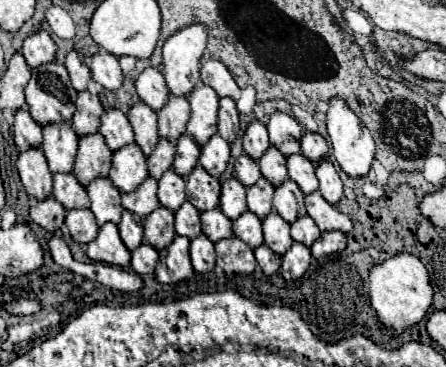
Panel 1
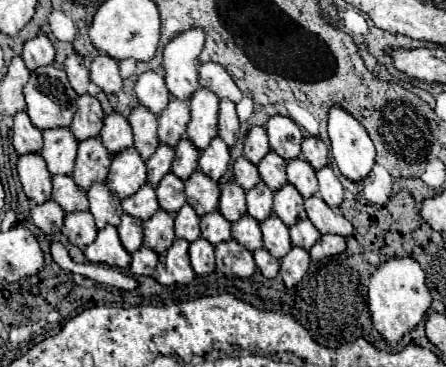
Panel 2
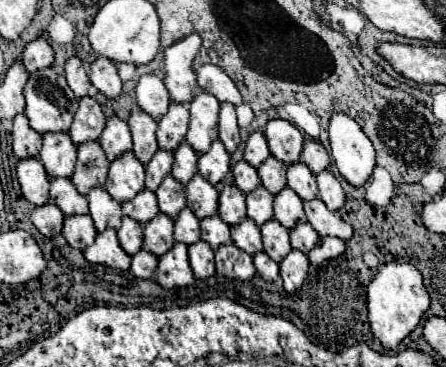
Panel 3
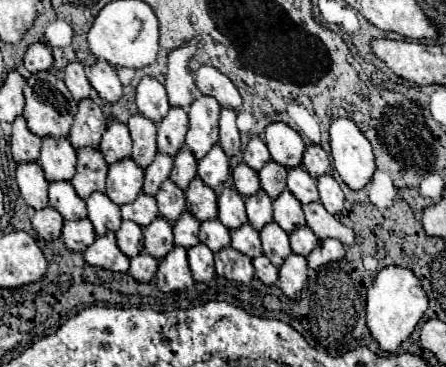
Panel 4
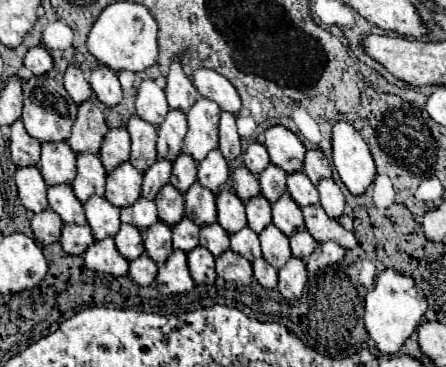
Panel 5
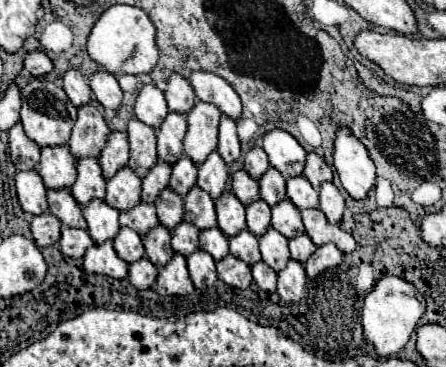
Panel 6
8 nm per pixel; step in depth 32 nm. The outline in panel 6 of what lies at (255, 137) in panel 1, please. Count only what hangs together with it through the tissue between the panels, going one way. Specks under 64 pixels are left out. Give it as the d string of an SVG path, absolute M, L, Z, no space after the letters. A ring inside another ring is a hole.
M254 146L248 150L246 154L246 162L244 162L244 170L254 178L254 180L260 180L260 176L270 168L268 164L268 156L262 148Z

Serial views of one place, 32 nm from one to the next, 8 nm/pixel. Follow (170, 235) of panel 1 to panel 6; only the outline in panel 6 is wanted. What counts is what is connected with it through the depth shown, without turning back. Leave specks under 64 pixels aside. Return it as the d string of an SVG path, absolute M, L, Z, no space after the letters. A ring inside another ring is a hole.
M156 226L154 230L150 230L142 242L146 248L146 258L156 266L168 264L168 260L174 256L170 248L170 232L164 226Z

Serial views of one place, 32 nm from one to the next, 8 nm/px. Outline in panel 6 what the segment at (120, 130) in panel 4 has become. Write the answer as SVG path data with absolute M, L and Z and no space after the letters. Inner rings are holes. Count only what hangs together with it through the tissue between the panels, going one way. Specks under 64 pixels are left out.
M112 132L102 156L98 158L104 180L110 180L120 168L128 164L128 138L122 132Z

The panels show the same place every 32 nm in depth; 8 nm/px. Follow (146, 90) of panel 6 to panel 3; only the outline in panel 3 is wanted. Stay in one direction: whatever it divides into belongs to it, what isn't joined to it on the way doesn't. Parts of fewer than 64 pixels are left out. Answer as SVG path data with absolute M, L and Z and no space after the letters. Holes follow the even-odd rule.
M146 74L136 84L136 102L142 112L148 112L154 120L160 120L164 112L168 112L168 90L164 82L156 74Z

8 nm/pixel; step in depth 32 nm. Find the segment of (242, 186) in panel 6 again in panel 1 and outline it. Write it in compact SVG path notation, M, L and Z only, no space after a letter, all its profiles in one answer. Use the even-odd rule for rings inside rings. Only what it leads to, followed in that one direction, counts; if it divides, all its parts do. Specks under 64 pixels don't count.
M246 154L240 156L236 162L234 162L234 174L236 178L240 180L240 184L244 188L250 188L252 184L256 184L256 180L260 180L260 170L258 170L258 164L248 158Z

